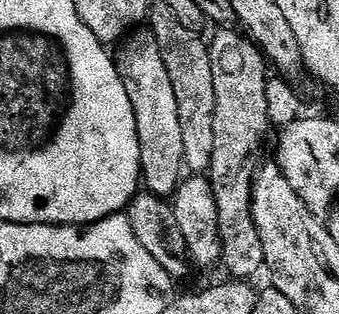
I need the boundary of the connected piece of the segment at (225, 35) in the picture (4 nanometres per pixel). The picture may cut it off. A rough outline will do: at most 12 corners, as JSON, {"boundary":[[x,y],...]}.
{"boundary":[[248,34],[209,43],[215,150],[207,172],[221,263],[264,270],[253,183],[271,131],[267,60]]}

